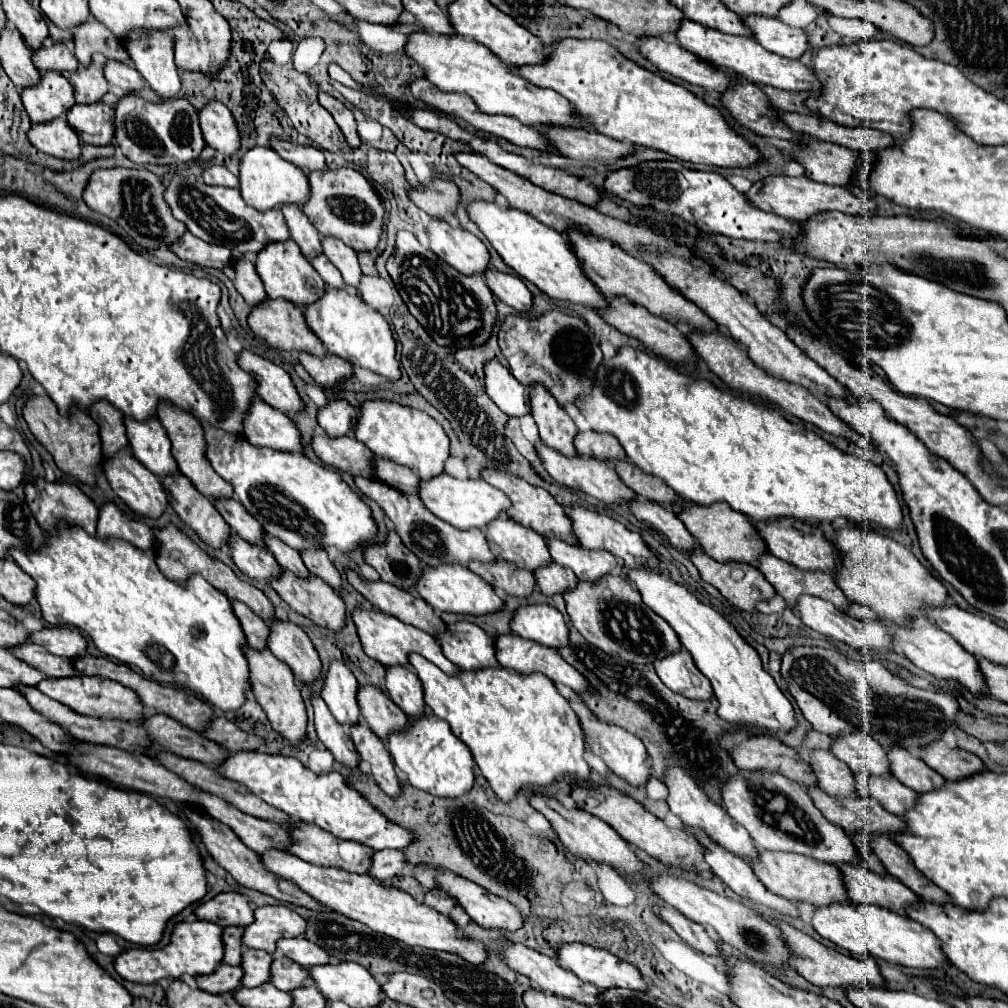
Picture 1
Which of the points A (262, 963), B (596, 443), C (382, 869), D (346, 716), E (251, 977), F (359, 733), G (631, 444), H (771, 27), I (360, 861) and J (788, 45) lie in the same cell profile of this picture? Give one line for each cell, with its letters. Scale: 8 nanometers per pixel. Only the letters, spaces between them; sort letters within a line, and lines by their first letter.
A E
B
C
D
F
G
H J
I

